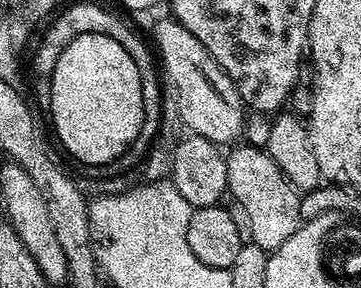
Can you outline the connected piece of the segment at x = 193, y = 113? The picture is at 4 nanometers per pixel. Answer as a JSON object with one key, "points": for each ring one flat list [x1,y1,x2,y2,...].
{"points":[[165,16,157,24,154,46,167,81,169,78,176,85,174,101,180,110,181,123,187,129,189,126,188,130,193,135,206,140,217,144,235,143,235,138,246,130,246,107,238,88,234,88,230,76,216,63,214,56,210,56,200,41,190,36,190,32,186,32,186,28,182,28,182,24,171,16]]}

